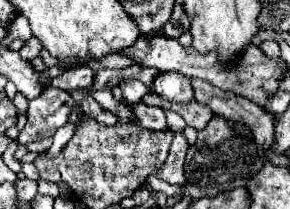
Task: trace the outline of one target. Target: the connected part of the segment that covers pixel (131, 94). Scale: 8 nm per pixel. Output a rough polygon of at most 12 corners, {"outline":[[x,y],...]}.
{"outline":[[133,78],[121,80],[119,88],[129,102],[141,102],[149,92],[145,84]]}

